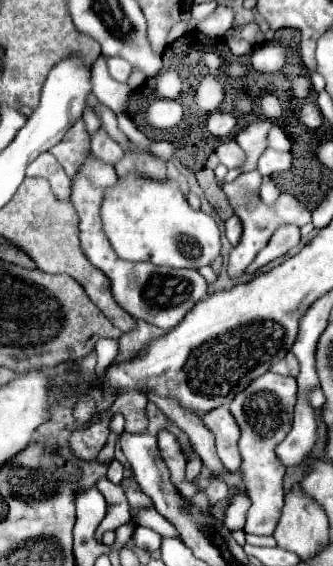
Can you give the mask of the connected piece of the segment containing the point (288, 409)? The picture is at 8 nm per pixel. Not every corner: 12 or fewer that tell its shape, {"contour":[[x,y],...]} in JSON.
{"contour":[[272,371],[230,403],[242,433],[246,533],[272,535],[286,469],[296,379]]}

